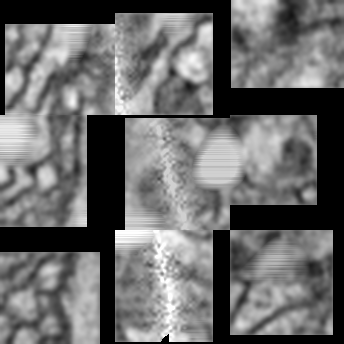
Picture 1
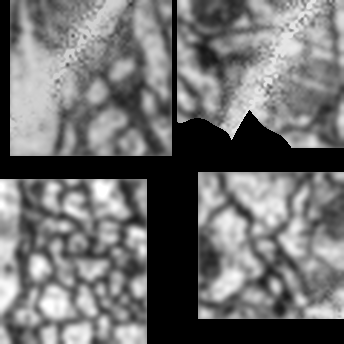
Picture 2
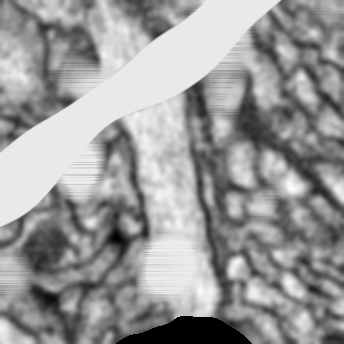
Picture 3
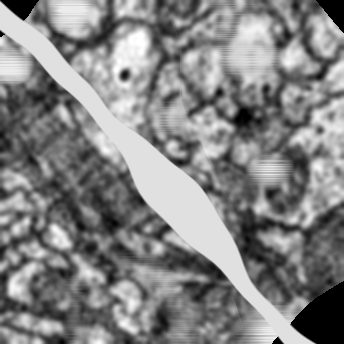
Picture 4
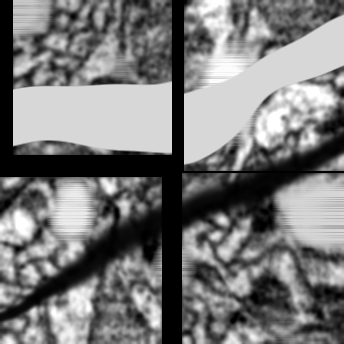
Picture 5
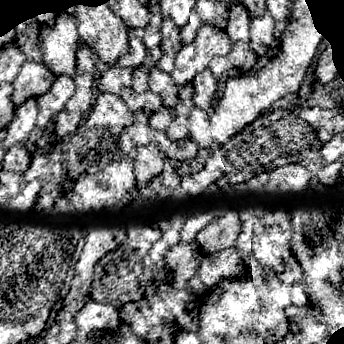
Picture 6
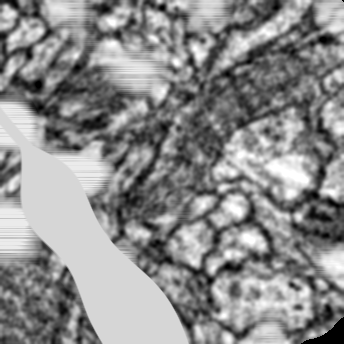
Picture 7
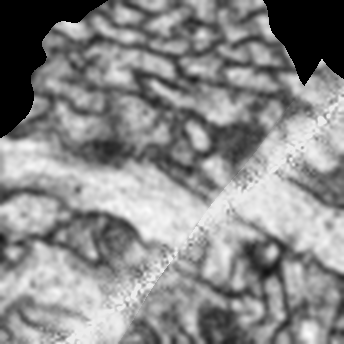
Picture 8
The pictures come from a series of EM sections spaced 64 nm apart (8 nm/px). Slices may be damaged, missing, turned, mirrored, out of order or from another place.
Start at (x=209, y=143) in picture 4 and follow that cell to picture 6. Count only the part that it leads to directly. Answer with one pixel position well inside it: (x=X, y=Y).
(x=183, y=261)

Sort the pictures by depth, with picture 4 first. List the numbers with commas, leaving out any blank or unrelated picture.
4, 7, 6, 1, 5, 2, 3, 8

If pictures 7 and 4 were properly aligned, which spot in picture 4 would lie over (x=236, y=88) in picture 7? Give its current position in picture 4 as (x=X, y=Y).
(x=43, y=140)

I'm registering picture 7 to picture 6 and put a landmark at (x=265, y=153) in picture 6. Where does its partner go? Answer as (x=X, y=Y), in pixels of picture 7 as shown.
(x=266, y=89)

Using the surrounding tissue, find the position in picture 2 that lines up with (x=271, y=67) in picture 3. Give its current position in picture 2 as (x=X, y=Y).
(x=166, y=57)

